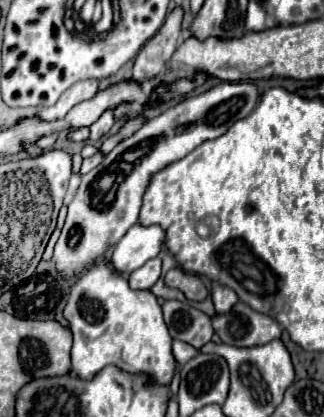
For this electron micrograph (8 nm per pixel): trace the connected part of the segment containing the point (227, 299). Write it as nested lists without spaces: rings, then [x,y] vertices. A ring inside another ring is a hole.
[[[214,281],[212,283],[212,301],[214,301],[216,313],[228,313],[228,309],[232,309],[232,305],[238,301],[238,297],[232,289]]]

